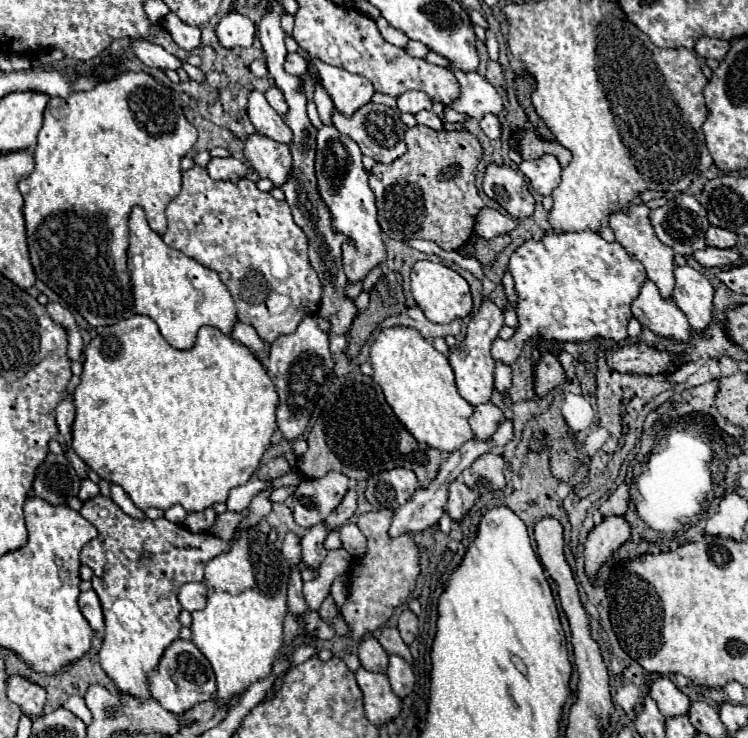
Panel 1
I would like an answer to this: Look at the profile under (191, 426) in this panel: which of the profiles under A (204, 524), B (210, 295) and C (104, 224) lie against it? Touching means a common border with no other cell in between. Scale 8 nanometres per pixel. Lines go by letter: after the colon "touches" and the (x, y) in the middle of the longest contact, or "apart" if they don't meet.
A: touches (201, 510)
B: touches (196, 335)
C: touches (117, 322)

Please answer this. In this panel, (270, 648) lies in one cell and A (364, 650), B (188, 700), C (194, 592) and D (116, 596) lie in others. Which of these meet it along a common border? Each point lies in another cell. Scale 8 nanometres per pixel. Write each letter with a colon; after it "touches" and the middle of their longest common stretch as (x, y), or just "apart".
A: apart
B: touches (209, 665)
C: touches (205, 600)
D: touches (225, 552)

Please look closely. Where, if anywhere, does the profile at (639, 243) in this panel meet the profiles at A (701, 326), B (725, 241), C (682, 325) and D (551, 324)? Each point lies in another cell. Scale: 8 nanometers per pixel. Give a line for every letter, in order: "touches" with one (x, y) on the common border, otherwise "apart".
A: touches (674, 282)
B: apart
C: touches (657, 290)
D: touches (631, 258)

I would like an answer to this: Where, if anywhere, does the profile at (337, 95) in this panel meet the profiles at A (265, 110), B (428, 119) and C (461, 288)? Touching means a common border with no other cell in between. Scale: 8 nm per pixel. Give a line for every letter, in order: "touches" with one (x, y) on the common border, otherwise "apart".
A: apart
B: apart
C: apart

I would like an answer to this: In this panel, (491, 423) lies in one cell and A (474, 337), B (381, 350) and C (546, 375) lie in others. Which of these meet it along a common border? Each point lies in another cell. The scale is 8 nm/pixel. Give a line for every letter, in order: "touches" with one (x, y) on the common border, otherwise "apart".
A: touches (482, 403)
B: touches (469, 423)
C: apart

